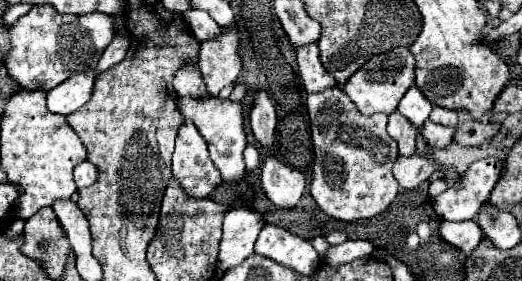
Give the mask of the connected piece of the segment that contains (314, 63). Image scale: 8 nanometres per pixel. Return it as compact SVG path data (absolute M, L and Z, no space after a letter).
M307 44L297 50L297 64L299 64L299 74L303 80L303 86L307 92L319 92L323 88L335 86L337 82L327 76L321 60L319 60L319 48L317 44Z

